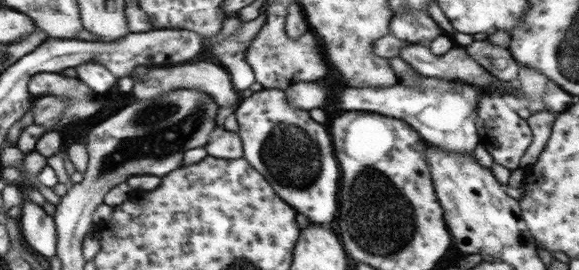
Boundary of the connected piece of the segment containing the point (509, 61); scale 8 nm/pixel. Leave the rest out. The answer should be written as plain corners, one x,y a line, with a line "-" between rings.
474,41
472,45
467,45
465,50
478,65
496,79
510,82
516,78
519,65
507,47
487,41
483,44

